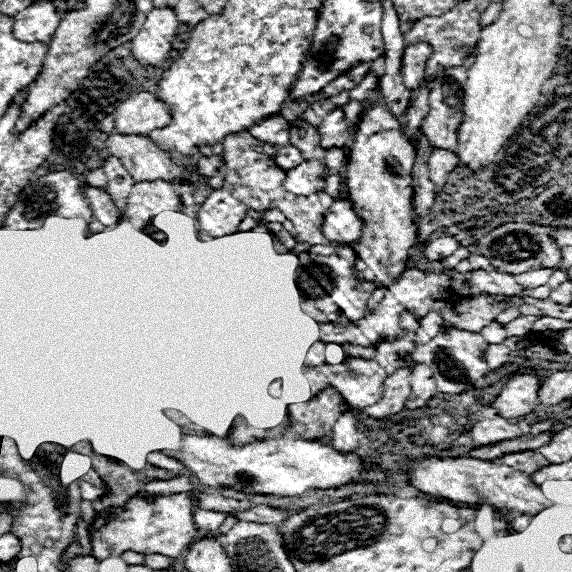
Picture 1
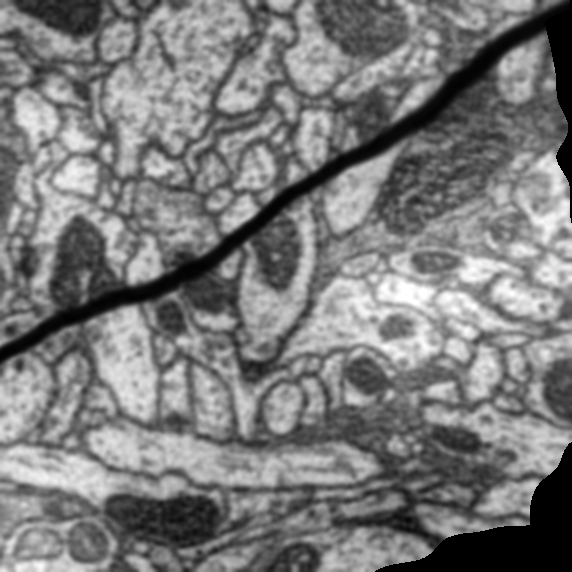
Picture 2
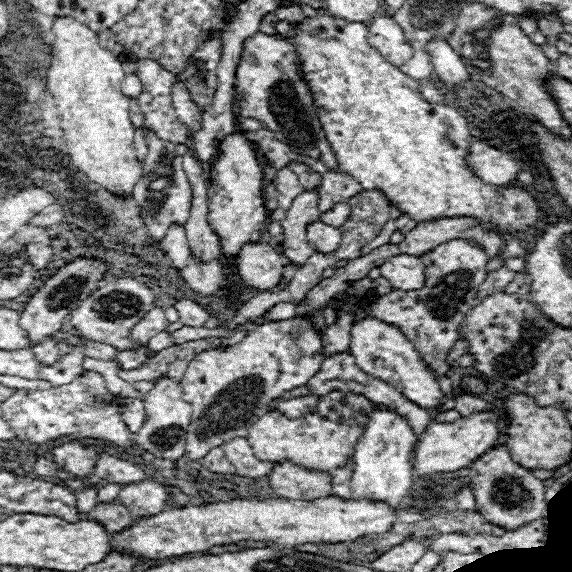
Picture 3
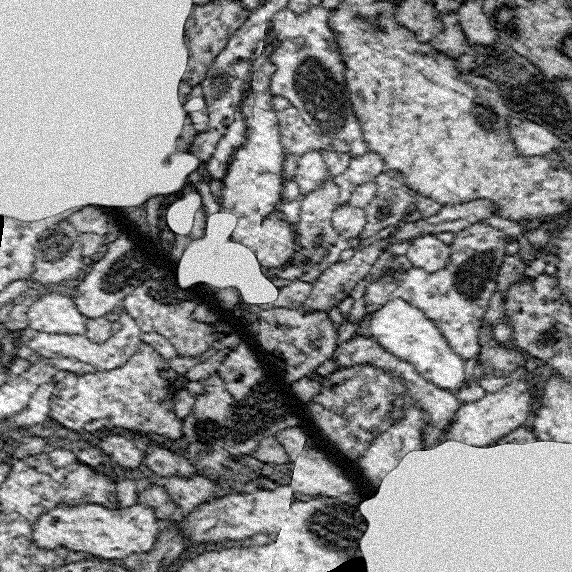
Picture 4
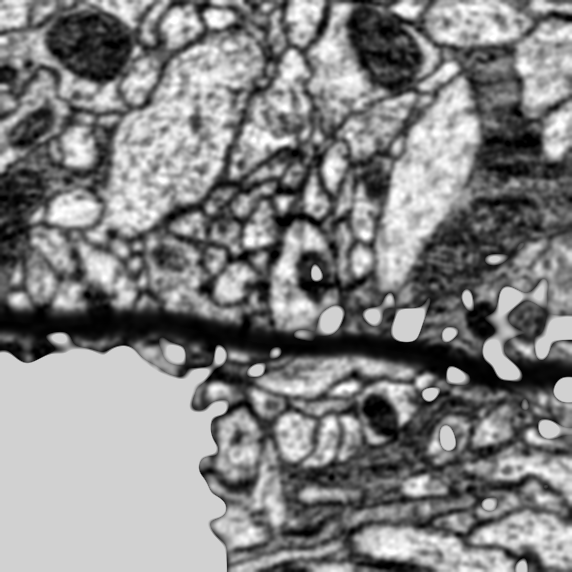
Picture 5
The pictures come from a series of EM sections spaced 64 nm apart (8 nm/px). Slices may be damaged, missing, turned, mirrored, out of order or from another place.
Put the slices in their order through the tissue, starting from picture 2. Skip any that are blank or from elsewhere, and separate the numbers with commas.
2, 5, 1, 3, 4

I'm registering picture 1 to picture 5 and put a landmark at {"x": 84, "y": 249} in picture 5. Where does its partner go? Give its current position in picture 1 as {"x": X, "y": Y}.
{"x": 160, "y": 147}

